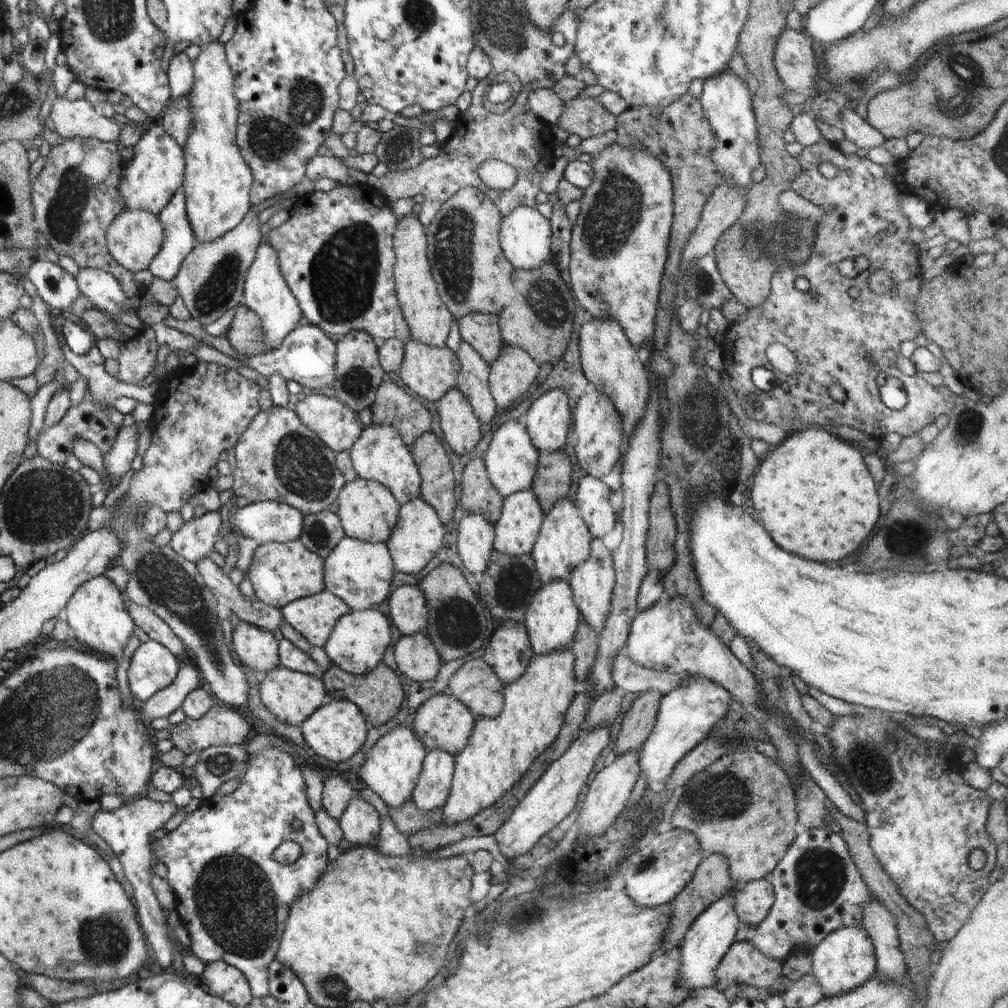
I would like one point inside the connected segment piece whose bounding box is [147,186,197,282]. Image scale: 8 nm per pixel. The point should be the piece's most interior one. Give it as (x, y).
(178, 239)

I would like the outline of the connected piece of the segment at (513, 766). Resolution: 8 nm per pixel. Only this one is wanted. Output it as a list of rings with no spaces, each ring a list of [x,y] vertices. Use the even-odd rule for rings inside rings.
[[[571,649],[556,650],[556,652],[542,656],[535,654],[532,656],[524,676],[520,680],[504,686],[504,708],[502,708],[500,716],[496,718],[479,716],[476,718],[468,744],[460,750],[460,754],[455,756],[450,796],[440,811],[444,824],[454,826],[454,824],[466,822],[468,818],[474,818],[478,812],[496,804],[530,770],[532,762],[556,740],[565,722],[568,707],[572,704],[574,695],[577,693],[574,662],[575,656]]]

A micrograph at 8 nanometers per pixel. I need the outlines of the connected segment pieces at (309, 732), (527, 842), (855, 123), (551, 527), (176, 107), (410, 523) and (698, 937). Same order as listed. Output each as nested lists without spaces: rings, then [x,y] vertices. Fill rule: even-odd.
[[[344,699],[328,700],[309,716],[301,726],[305,743],[322,758],[332,762],[344,762],[360,751],[366,741],[369,728],[366,717],[357,704]]]
[[[608,726],[594,728],[588,733],[580,734],[562,756],[548,765],[544,774],[530,788],[530,792],[516,804],[510,818],[494,834],[500,852],[507,859],[511,861],[512,858],[532,850],[544,834],[550,832],[574,810],[590,772],[596,768],[594,763],[598,760],[600,752],[608,746],[609,740],[610,728]]]
[[[848,104],[842,110],[842,120],[840,122],[840,127],[846,138],[862,150],[870,150],[875,146],[882,145],[885,140],[884,136],[876,128],[870,126],[867,120],[862,120],[858,113],[850,107],[850,104]]]
[[[568,497],[554,504],[554,508],[545,514],[540,534],[538,534],[531,552],[541,584],[550,584],[554,580],[570,582],[572,570],[590,558],[590,554],[592,554],[591,542],[590,530],[582,520],[577,505]]]
[[[188,94],[182,99],[174,101],[170,110],[164,112],[164,114],[162,114],[163,116],[159,118],[159,122],[165,129],[165,132],[169,136],[172,136],[180,146],[185,144],[189,128],[192,127],[193,112],[194,111],[190,111]]]
[[[421,497],[414,498],[406,504],[400,505],[398,513],[398,524],[394,532],[385,542],[394,568],[398,572],[406,574],[418,574],[422,572],[428,562],[436,556],[438,548],[442,546],[445,528],[438,518],[437,512]]]
[[[734,887],[726,896],[712,903],[688,928],[685,938],[680,943],[680,982],[684,988],[696,989],[714,987],[716,984],[716,966],[724,958],[727,950],[734,944],[736,931],[741,926],[736,916],[736,892]]]

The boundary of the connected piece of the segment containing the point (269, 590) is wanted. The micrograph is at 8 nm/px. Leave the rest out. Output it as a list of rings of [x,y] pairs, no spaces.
[[[300,542],[264,543],[256,548],[246,572],[258,599],[268,606],[284,608],[299,598],[314,596],[325,589],[324,562]]]

